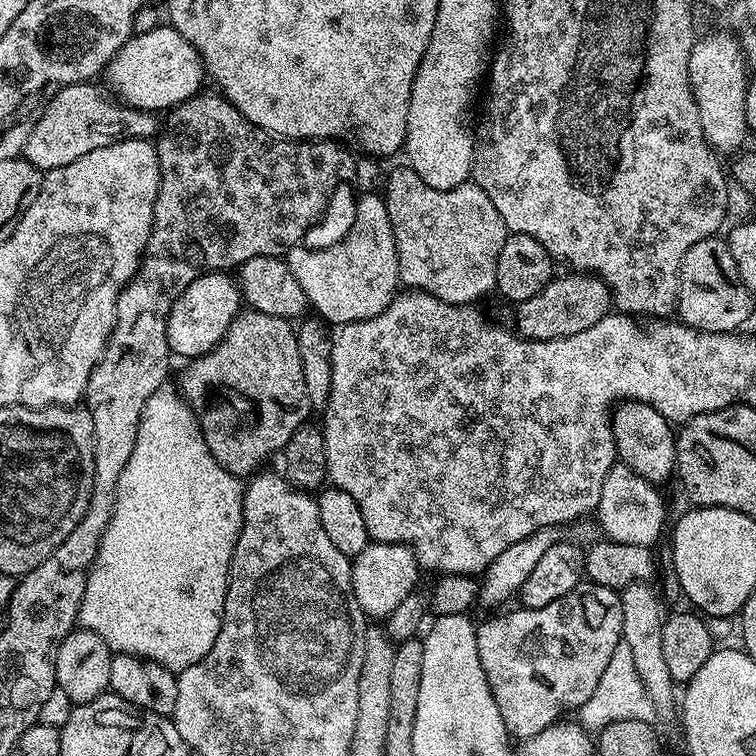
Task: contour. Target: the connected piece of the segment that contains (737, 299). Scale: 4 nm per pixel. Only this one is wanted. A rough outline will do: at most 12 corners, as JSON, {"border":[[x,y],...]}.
{"border":[[727,239],[686,250],[675,315],[734,332],[754,298]]}

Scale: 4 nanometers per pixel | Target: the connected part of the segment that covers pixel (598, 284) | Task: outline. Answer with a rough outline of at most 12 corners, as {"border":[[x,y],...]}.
{"border":[[557,275],[515,305],[527,340],[590,330],[609,315],[599,276]]}

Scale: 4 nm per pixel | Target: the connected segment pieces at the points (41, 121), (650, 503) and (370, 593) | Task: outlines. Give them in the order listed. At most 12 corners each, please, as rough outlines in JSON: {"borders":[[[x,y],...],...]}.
{"borders":[[[85,82],[43,105],[22,153],[41,173],[152,140],[157,117]],[[613,464],[594,513],[603,535],[656,546],[657,485]],[[369,543],[352,560],[365,617],[387,618],[417,591],[407,544]]]}

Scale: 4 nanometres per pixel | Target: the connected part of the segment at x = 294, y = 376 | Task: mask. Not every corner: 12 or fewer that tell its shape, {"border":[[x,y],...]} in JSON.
{"border":[[241,310],[178,391],[241,478],[313,415],[293,325]]}

